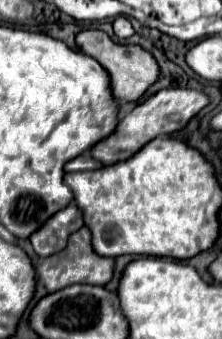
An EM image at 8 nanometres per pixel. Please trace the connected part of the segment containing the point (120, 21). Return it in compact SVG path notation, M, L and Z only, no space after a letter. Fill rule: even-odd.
M116 17L116 21L114 21L114 33L120 39L128 39L128 37L134 35L134 27L128 21L128 17Z

